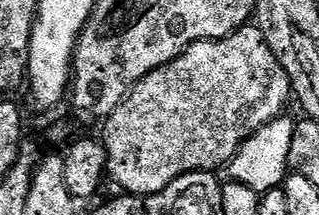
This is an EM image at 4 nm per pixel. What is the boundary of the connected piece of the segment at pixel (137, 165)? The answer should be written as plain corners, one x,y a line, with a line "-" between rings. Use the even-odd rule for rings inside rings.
243,26
237,32
219,40
201,40
195,44
190,44
175,60
168,62
164,66
160,66
156,70
152,70
152,74
145,76
127,94
124,102
120,102
120,106
116,106
113,114
105,117
104,124
106,124
106,129
100,133
100,139
102,145
106,147
106,171
109,179
111,181
114,179
122,187
119,189
123,193
132,196
155,196
157,192
164,190
169,184
176,182
176,178
180,178
184,174
221,169
223,166
229,164
230,159
238,152
239,146
252,134
256,134
256,130
260,130
268,122
279,119
285,113
282,111
285,110
286,103
291,103
291,100
292,89
288,74
284,70
284,66
280,66
276,54
272,54
272,50
268,46
264,34
257,26

